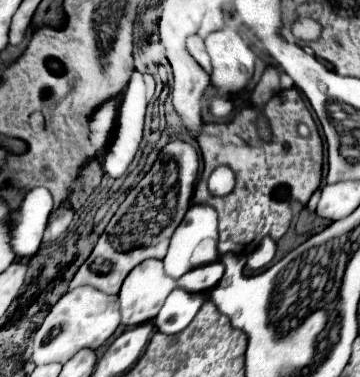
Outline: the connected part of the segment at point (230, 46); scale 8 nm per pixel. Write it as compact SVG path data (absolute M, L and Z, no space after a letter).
M236 29L214 31L204 39L204 45L212 59L212 83L222 95L240 91L252 79L256 53Z

